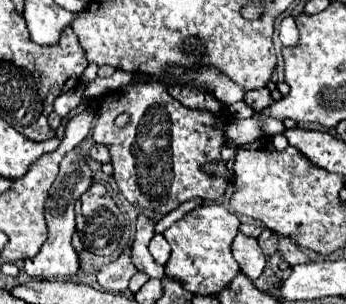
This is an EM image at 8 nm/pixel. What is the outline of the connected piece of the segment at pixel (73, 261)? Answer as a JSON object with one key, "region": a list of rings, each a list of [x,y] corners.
{"region":[[[77,150],[69,152],[67,158],[61,162],[61,170],[49,190],[49,198],[45,204],[45,218],[49,224],[49,238],[41,246],[41,252],[35,258],[25,260],[25,270],[29,276],[43,276],[47,280],[59,280],[65,276],[73,276],[79,270],[79,258],[75,248],[71,246],[71,236],[75,232],[75,212],[73,206],[79,200],[79,196],[91,186],[93,182],[93,170],[89,168],[89,162],[81,158]]]}

